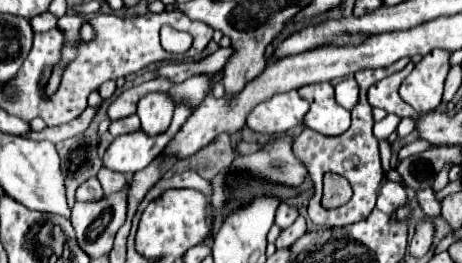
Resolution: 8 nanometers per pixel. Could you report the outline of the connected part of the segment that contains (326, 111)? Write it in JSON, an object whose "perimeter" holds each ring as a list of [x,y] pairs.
{"perimeter":[[[330,82],[302,86],[298,88],[298,94],[310,104],[306,114],[308,128],[324,136],[340,136],[350,128],[350,112],[344,106],[338,106]]]}

